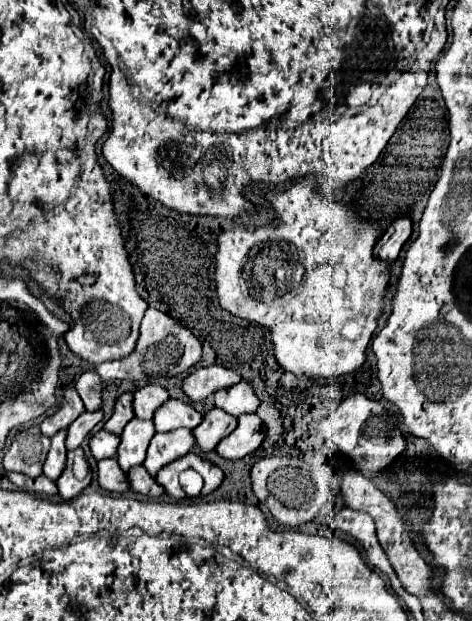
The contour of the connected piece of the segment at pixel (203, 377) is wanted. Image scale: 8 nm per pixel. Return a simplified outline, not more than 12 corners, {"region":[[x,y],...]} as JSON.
{"region":[[223,365],[195,369],[183,381],[191,401],[233,387],[241,375]]}

